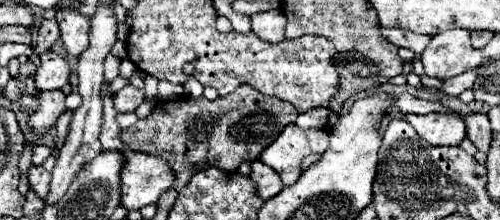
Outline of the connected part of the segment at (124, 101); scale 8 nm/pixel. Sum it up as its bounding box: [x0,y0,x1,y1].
[113,84,145,112]

